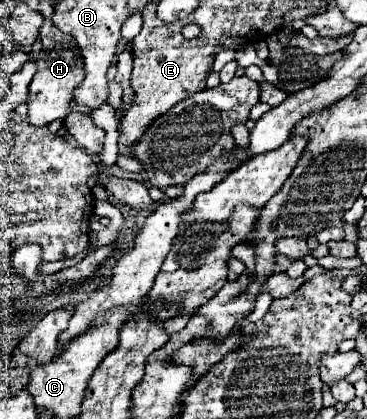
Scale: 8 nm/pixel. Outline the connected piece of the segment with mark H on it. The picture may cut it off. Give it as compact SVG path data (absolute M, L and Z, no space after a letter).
M42 27L40 31L42 39L42 51L38 55L38 71L30 83L30 93L28 93L28 121L32 125L48 125L54 119L64 119L72 109L70 101L74 97L74 91L78 83L82 83L84 73L82 73L82 55L76 45L76 41L62 33L60 29L52 27Z

